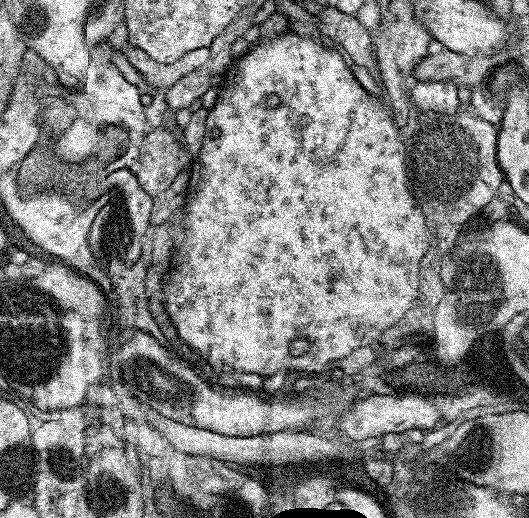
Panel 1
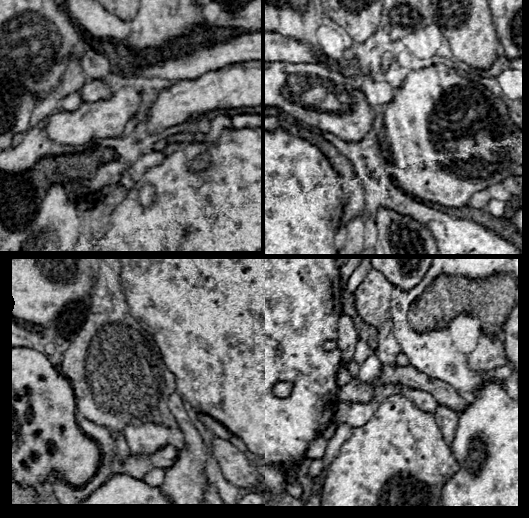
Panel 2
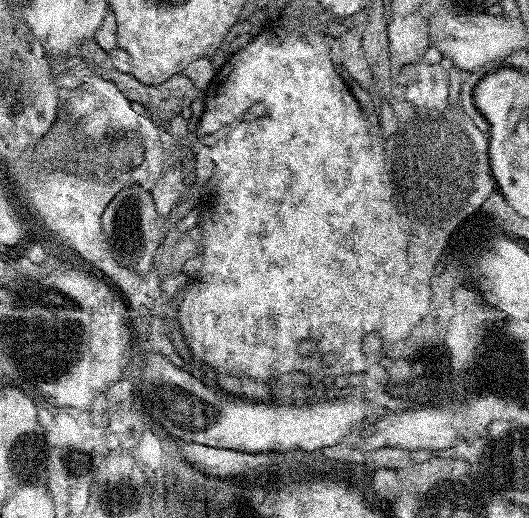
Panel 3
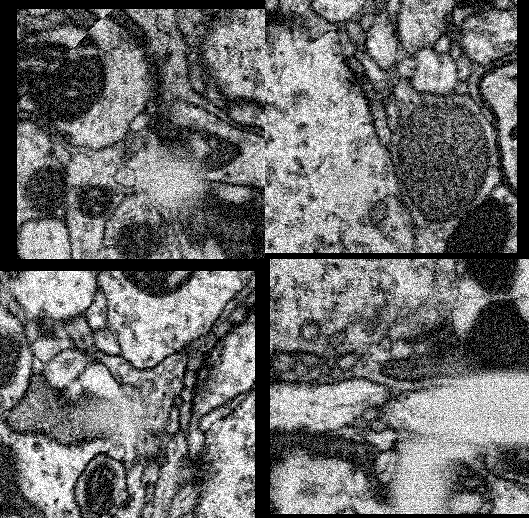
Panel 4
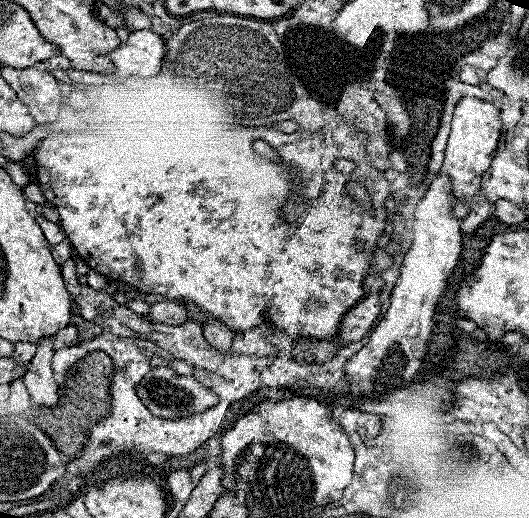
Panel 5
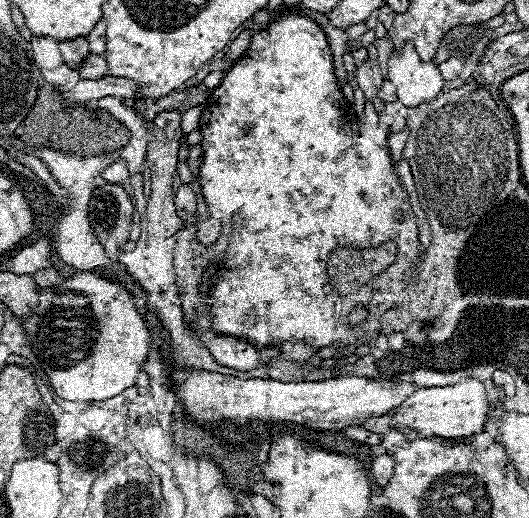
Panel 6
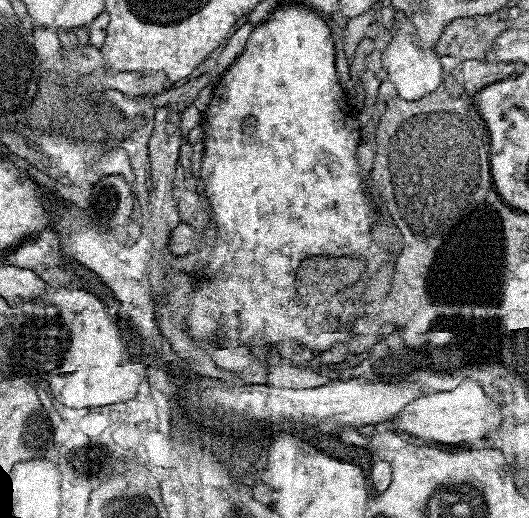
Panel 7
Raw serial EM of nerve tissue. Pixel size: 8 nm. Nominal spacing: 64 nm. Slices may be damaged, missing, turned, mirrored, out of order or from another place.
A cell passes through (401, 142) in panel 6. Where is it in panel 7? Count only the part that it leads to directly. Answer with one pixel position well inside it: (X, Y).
(364, 156)

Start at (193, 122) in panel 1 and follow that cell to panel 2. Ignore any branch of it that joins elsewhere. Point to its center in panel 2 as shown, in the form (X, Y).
(347, 335)

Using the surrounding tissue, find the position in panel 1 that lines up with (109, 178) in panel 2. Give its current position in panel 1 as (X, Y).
(393, 354)

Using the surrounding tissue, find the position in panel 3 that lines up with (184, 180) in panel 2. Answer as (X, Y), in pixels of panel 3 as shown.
(332, 351)

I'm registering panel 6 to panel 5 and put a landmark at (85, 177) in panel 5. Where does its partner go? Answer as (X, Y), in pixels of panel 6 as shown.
(287, 72)

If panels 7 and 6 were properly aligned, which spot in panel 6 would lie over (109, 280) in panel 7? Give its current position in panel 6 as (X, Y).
(138, 270)

